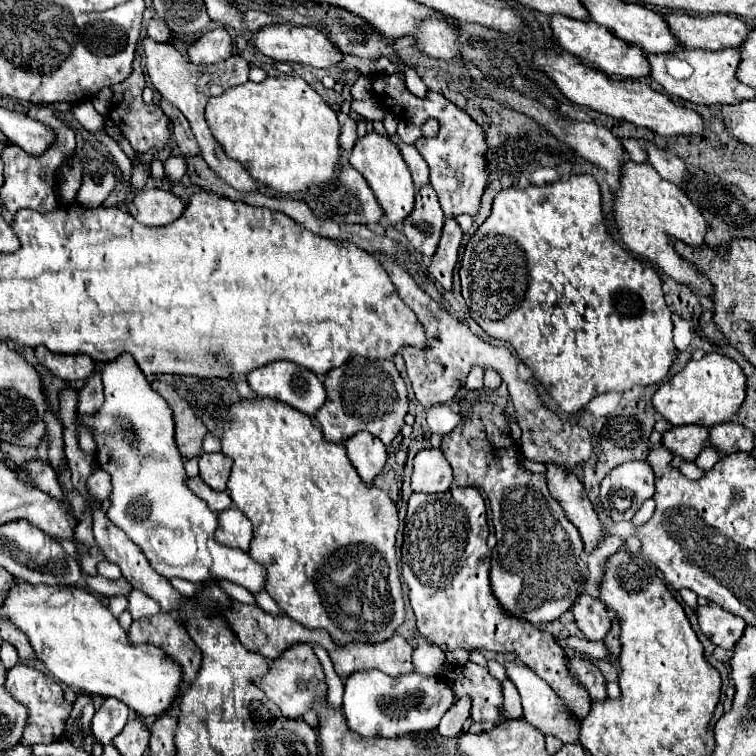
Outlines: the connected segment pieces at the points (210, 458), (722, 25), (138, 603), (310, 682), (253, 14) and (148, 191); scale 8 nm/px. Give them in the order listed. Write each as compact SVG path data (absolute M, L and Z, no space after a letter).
M203 452L199 456L201 478L213 490L225 490L229 474L231 474L231 458L221 452Z
M663 14L673 36L679 40L681 48L701 48L701 50L723 50L739 48L743 38L747 38L747 24L737 16L715 14L715 16L691 16L691 14Z
M131 590L131 594L129 594L129 612L131 612L133 620L137 620L137 618L143 618L143 616L159 614L159 606L145 592Z
M295 644L283 650L281 656L271 662L267 674L253 678L253 682L257 688L261 688L267 694L271 702L275 702L281 708L283 716L287 718L301 718L307 710L311 710L311 704L315 700L321 700L327 694L327 684L325 684L321 664L313 654L311 646L307 644Z
M247 10L245 12L245 26L247 26L249 32L257 32L259 28L273 24L273 22L277 22L277 20L273 16L261 12L261 10Z
M143 188L127 194L125 206L129 214L143 226L165 226L183 214L185 204L171 192L161 188Z

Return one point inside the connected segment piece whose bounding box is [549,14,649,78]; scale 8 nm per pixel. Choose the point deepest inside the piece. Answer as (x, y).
(589, 41)

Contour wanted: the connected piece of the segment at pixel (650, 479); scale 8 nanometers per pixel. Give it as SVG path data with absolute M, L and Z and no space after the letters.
M627 462L601 482L601 502L613 522L631 520L641 504L655 494L655 472L647 462Z

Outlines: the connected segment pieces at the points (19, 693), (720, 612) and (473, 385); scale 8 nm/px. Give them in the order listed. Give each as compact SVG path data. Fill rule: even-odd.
M15 664L7 672L5 688L13 694L15 700L19 700L21 704L25 704L29 708L27 728L25 728L23 738L21 738L23 744L51 744L51 742L57 742L63 738L65 720L69 718L69 714L73 710L73 702L65 700L63 688L59 686L57 680L53 680L51 676L43 674L37 668L31 668L27 664Z
M713 602L699 606L697 618L699 618L701 632L715 646L721 646L725 650L733 648L737 644L737 640L743 636L743 630L745 630L745 622L739 616L723 610L721 606L717 606Z
M473 368L467 376L467 390L481 390L483 388L483 370L481 368Z

